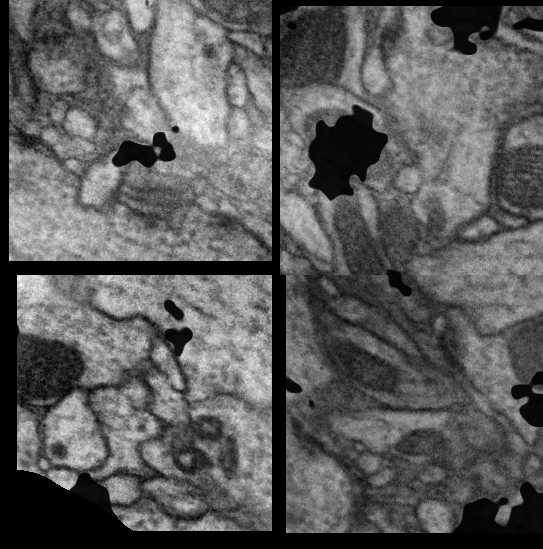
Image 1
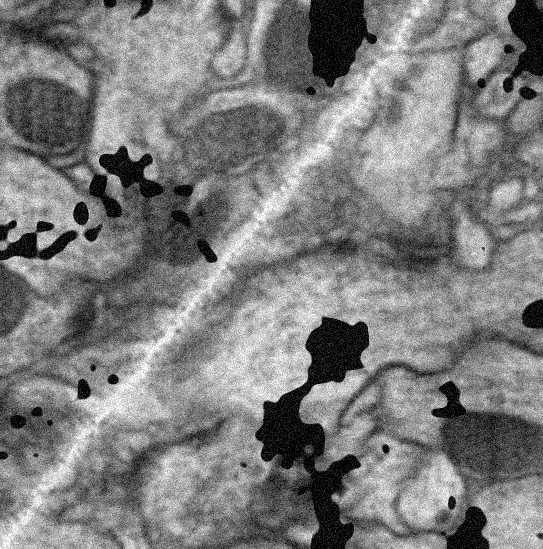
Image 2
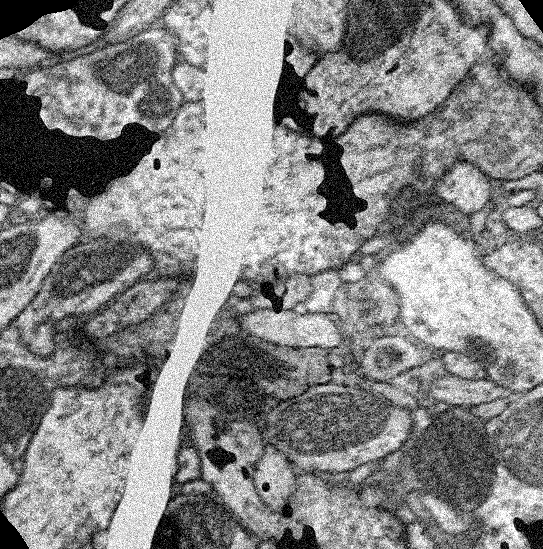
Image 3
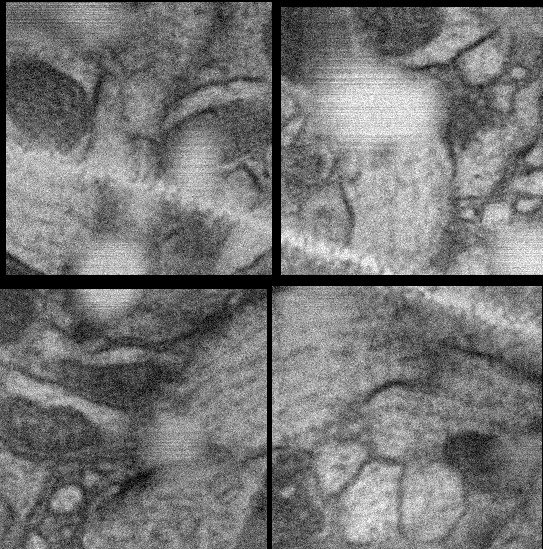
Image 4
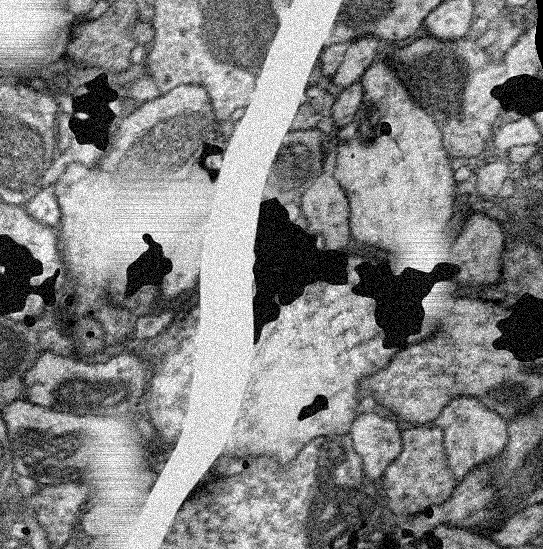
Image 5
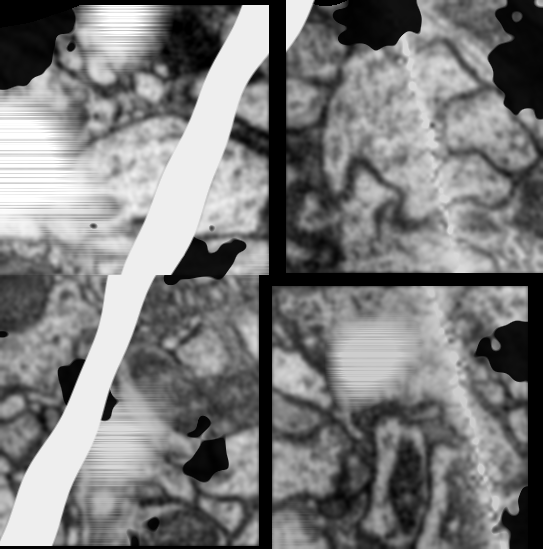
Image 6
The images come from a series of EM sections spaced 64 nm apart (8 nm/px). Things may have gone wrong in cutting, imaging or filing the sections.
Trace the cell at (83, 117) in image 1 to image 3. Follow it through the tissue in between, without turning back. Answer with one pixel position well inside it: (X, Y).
(519, 219)

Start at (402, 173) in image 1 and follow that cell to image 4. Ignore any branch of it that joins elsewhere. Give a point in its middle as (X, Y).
(144, 99)

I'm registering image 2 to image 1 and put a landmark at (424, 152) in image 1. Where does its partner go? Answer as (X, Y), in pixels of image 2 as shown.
(162, 119)

